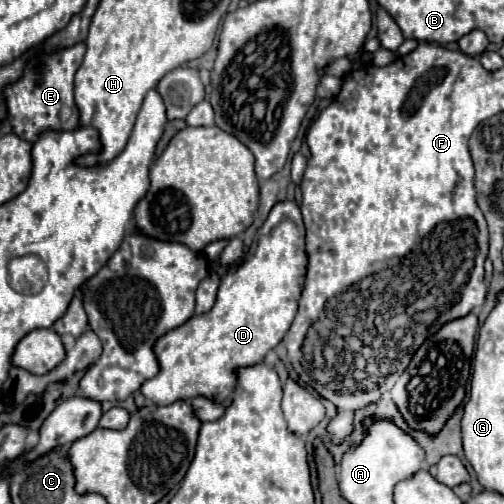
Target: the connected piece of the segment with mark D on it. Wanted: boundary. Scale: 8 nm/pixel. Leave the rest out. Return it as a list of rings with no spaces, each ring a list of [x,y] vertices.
[[[280,202],[258,230],[242,262],[228,268],[220,282],[216,304],[202,316],[166,332],[154,344],[160,372],[140,386],[144,398],[158,406],[206,396],[216,404],[228,400],[236,386],[236,368],[264,360],[288,332],[304,286],[306,252],[304,222],[296,202]]]

